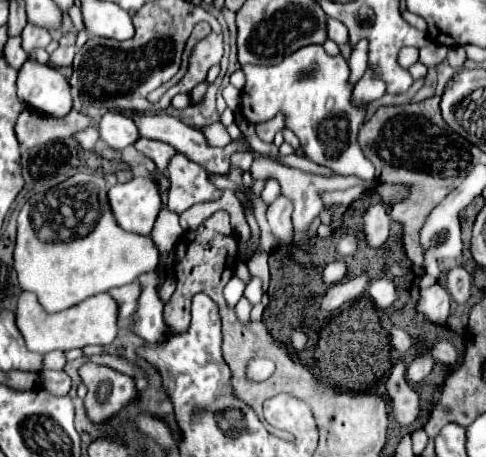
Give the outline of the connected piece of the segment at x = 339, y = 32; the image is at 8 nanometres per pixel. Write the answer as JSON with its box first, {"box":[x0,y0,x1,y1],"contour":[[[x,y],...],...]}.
{"box":[327,19,349,45],"contour":[[[329,19],[329,29],[327,29],[327,33],[329,33],[329,39],[333,39],[337,45],[349,43],[347,27],[345,27],[341,21],[337,21],[337,19]]]}

